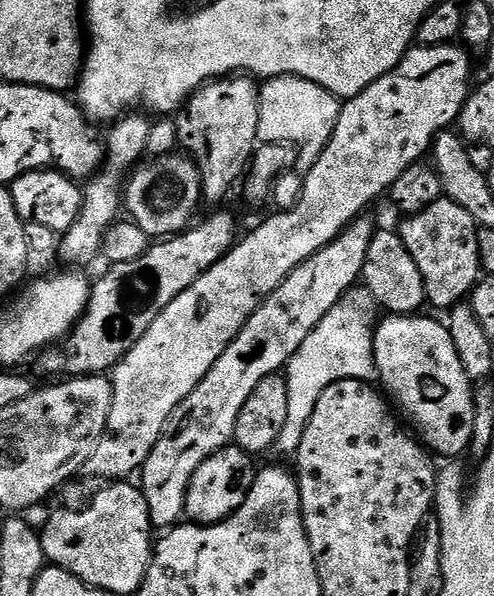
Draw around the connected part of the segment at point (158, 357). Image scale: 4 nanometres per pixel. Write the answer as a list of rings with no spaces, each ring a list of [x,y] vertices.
[[[458,43],[438,44],[437,46],[412,46],[402,62],[389,74],[377,78],[361,94],[352,100],[342,101],[337,118],[337,126],[313,167],[306,169],[303,176],[303,197],[297,206],[276,211],[276,216],[259,224],[247,237],[240,239],[216,264],[189,290],[177,294],[161,314],[145,330],[141,342],[125,354],[120,364],[116,364],[110,373],[111,409],[107,419],[107,429],[97,442],[97,450],[87,459],[85,472],[91,476],[100,476],[103,482],[123,482],[142,469],[149,458],[155,443],[165,430],[165,422],[185,402],[189,394],[209,374],[213,362],[225,354],[225,350],[237,338],[237,334],[245,326],[245,322],[260,304],[285,282],[285,278],[301,262],[305,262],[317,250],[329,246],[333,238],[340,236],[357,217],[368,211],[367,207],[378,196],[386,197],[390,193],[393,182],[401,178],[401,173],[409,170],[409,166],[420,163],[423,156],[432,151],[435,137],[448,131],[458,121],[459,114],[467,104],[467,97],[472,91],[471,60],[468,49]]]

